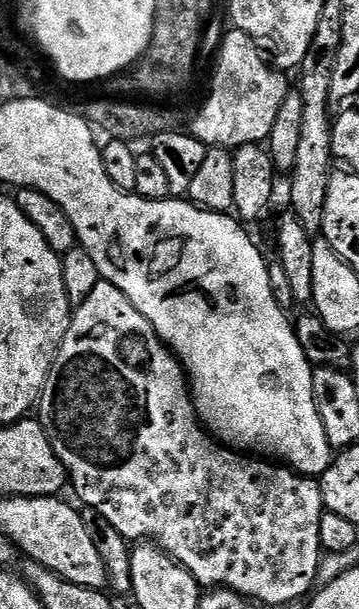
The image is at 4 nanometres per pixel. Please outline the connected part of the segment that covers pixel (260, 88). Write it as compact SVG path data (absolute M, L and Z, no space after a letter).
M228 30L219 47L219 64L211 83L211 96L203 103L199 116L189 123L190 134L196 135L208 148L234 149L250 143L262 144L277 121L281 101L285 101L289 84L282 70L263 60L260 44L244 31Z

